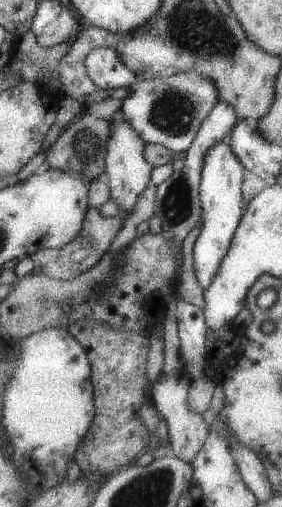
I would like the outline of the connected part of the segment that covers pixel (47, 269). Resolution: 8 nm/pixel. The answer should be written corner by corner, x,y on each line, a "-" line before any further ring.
91,208
87,216
84,230
65,247
57,249
45,248
34,255
36,267
33,273
48,275
55,279
72,280
83,272
89,271
111,250
119,232
126,226
126,218
120,214
117,217
106,217
101,208

